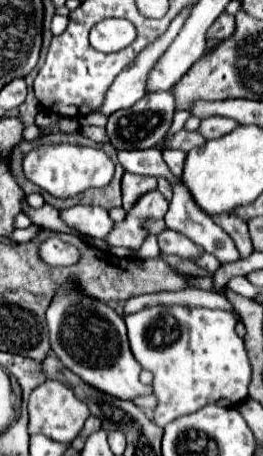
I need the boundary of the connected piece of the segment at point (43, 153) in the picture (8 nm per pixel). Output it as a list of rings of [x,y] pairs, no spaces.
[[[74,143],[36,145],[32,151],[28,151],[24,155],[22,169],[24,169],[24,175],[32,183],[40,185],[44,191],[48,191],[56,197],[70,197],[70,195],[76,195],[90,187],[104,187],[110,183],[110,179],[114,175],[114,163],[110,161],[110,157],[104,151],[74,145]]]

